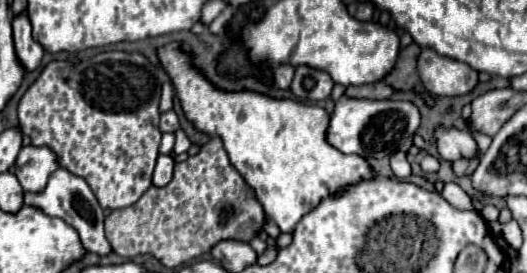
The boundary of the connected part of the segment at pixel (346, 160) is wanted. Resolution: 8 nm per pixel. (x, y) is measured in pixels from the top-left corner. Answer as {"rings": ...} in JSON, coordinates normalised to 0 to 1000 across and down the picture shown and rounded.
{"rings":[[[340,161],[306,176],[302,212],[324,278],[355,432],[381,484],[408,491],[423,513],[438,601],[484,696],[507,799],[526,813],[533,850],[556,857],[564,813],[617,718],[639,718],[655,703],[658,681],[715,645],[689,571],[639,557],[639,542],[617,513],[624,418],[613,396],[560,366],[522,366],[488,337],[435,344],[412,330],[378,271],[362,212],[340,183]]]}

